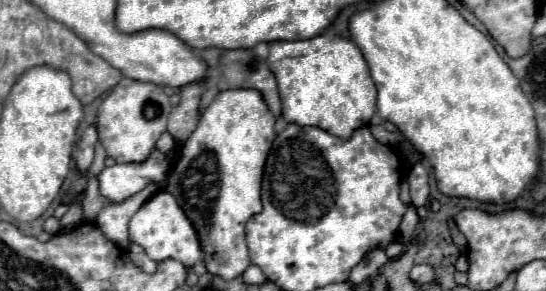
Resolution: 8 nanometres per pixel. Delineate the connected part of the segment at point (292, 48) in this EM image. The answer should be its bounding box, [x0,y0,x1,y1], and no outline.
[266,35,376,139]

